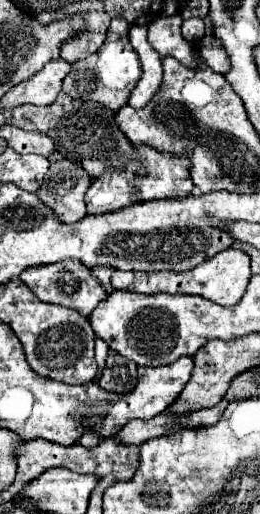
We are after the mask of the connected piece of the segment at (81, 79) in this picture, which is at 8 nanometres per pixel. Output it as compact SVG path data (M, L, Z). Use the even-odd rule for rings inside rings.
M113 19L101 49L89 55L87 59L73 63L73 71L63 81L63 91L73 99L97 101L111 111L119 111L123 105L127 105L129 95L137 85L137 79L141 77L141 65L137 53L129 43L127 33L129 33L129 23L125 23L125 19Z

